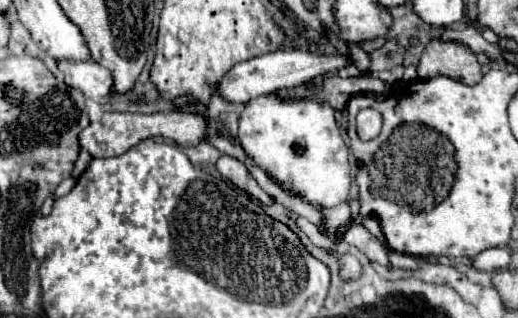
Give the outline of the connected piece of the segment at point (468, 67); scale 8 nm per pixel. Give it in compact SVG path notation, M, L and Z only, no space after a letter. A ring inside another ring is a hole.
M433 40L427 44L421 60L417 64L417 76L421 80L431 80L435 76L449 76L465 82L469 86L481 80L481 66L475 54L457 42Z

